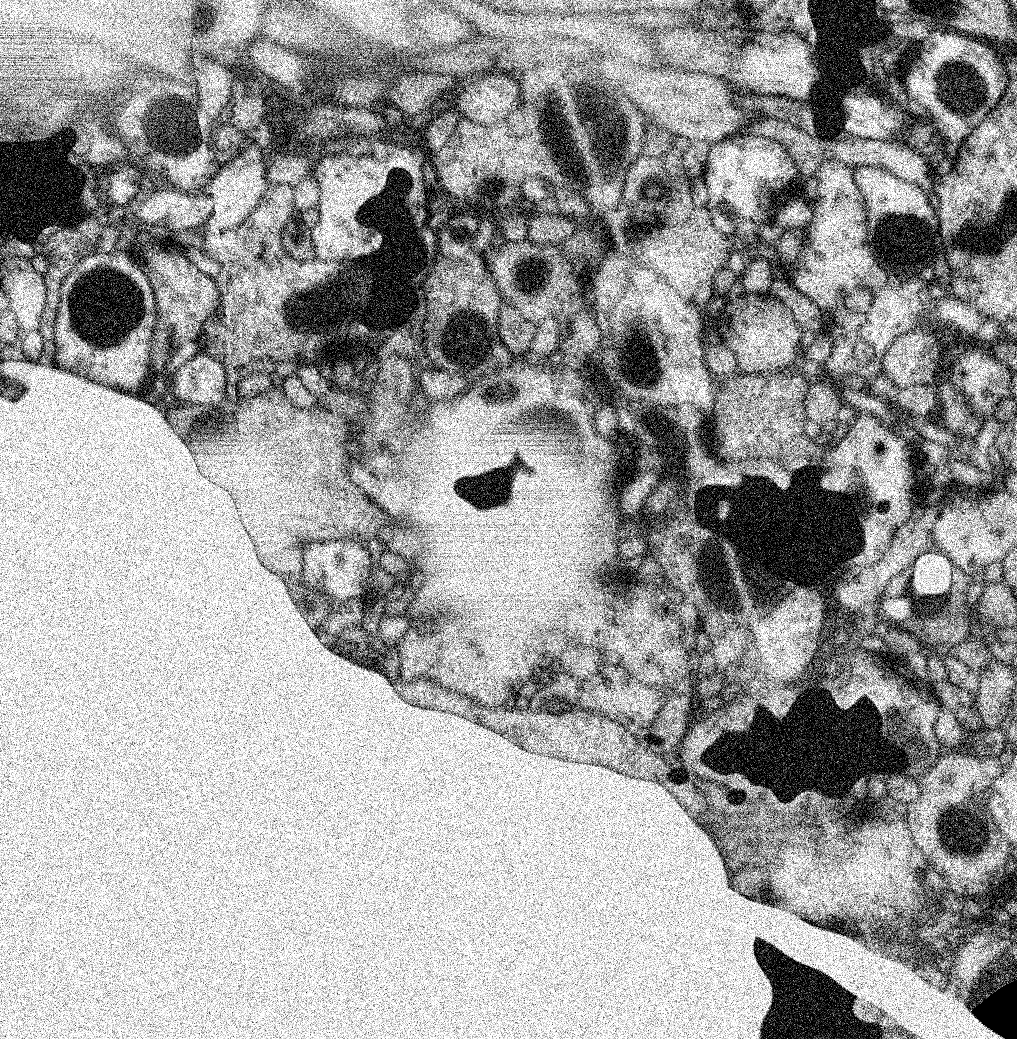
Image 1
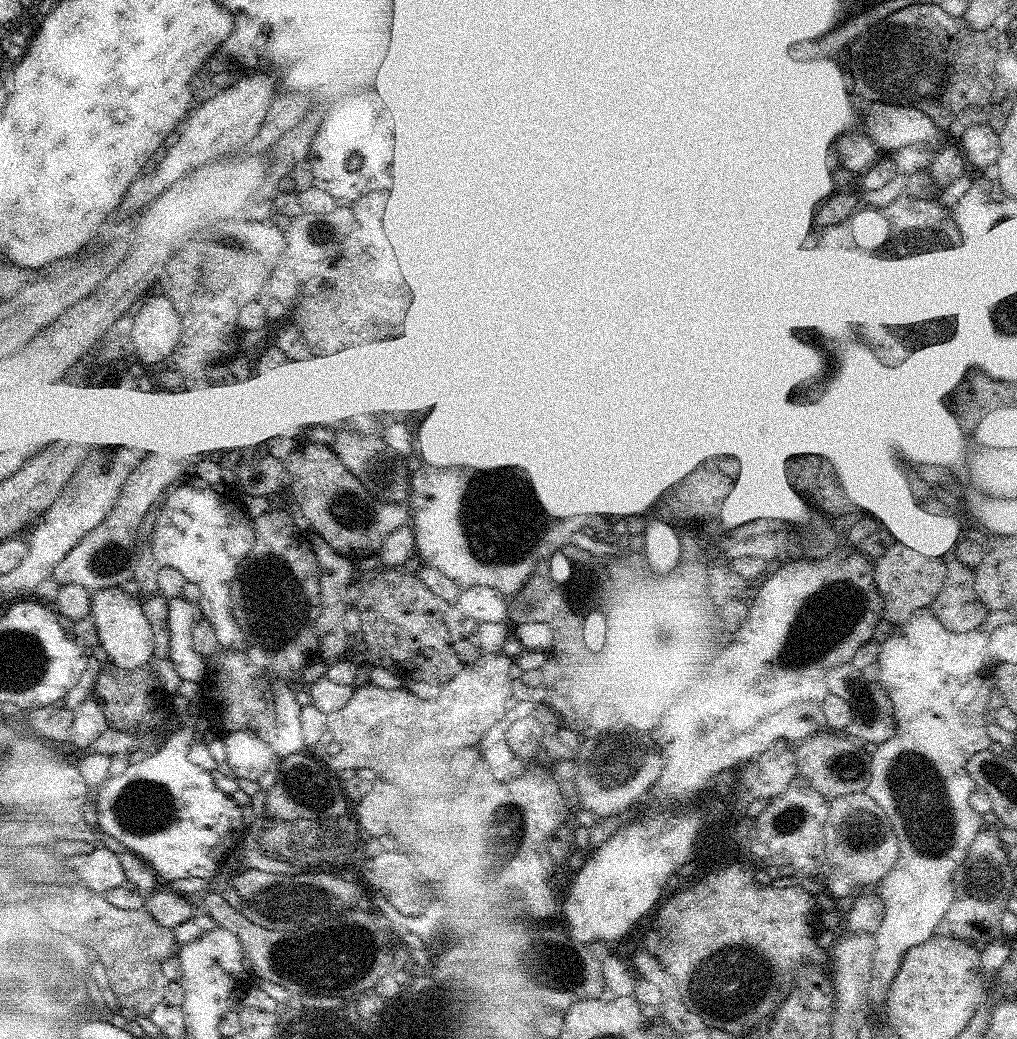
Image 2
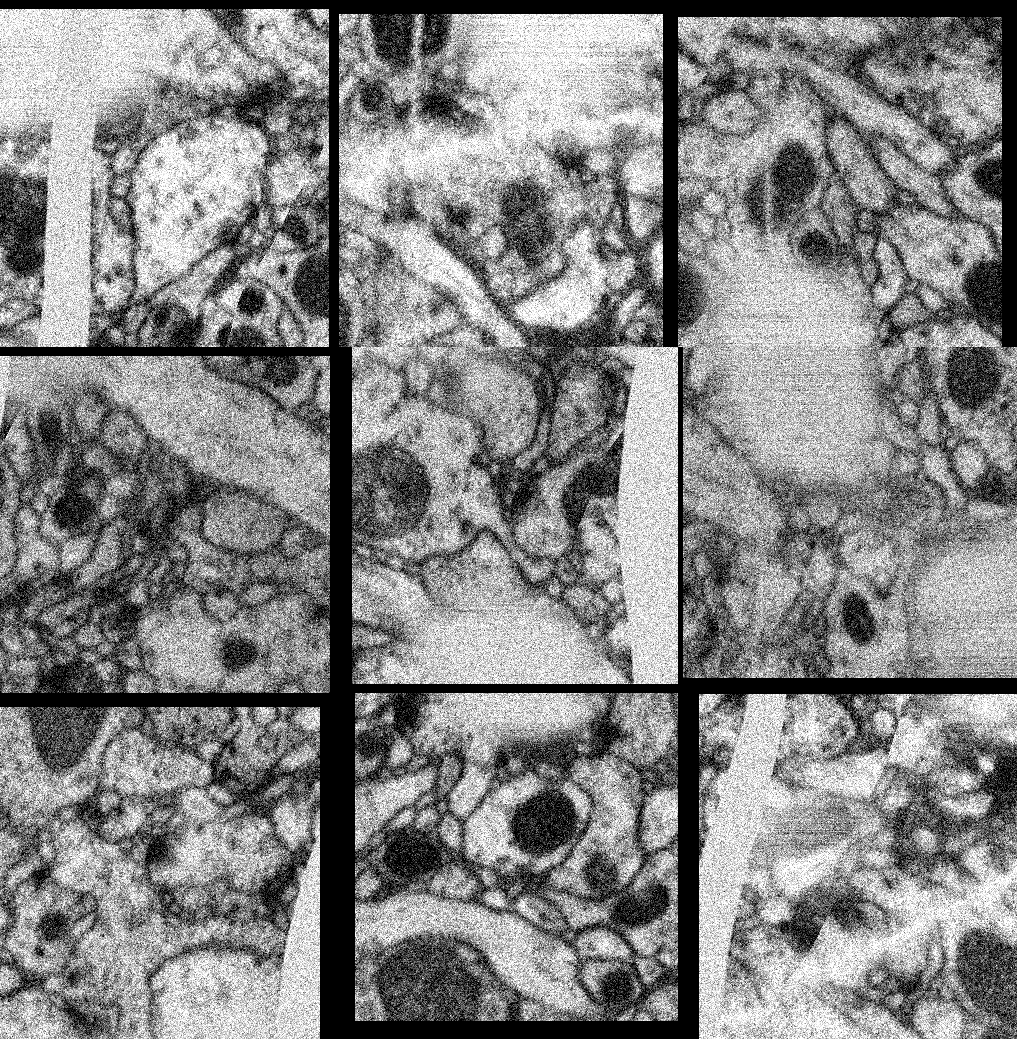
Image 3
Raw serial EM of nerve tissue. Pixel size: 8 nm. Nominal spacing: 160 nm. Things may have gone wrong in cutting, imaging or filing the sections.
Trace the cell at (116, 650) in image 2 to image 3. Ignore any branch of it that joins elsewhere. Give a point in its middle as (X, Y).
(666, 811)

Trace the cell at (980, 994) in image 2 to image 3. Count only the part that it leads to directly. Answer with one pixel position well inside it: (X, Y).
(485, 574)

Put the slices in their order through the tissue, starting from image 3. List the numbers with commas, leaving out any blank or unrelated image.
3, 1, 2

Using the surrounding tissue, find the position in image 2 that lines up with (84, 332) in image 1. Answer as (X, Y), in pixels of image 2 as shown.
(157, 843)

